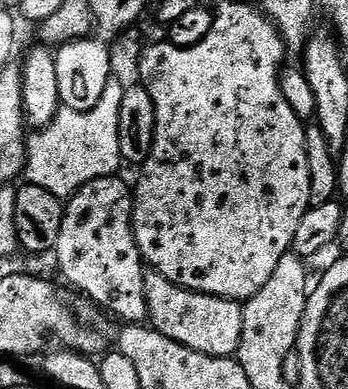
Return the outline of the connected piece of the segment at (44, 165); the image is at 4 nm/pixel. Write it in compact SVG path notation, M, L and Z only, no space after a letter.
M113 77L109 81L109 85L105 85L105 94L101 97L101 101L97 103L93 110L60 110L59 116L54 119L54 121L52 121L47 128L36 130L34 132L35 136L30 136L30 138L27 139L27 166L25 168L26 182L37 185L41 189L49 189L49 193L53 193L59 199L66 200L68 197L74 195L75 192L79 191L89 181L93 181L94 179L100 179L101 177L105 177L106 175L115 175L116 172L118 172L117 169L119 167L119 163L122 164L124 162L123 154L121 153L121 149L119 148L119 122L121 121L121 103L123 101L124 90L124 84L119 84L119 79Z

